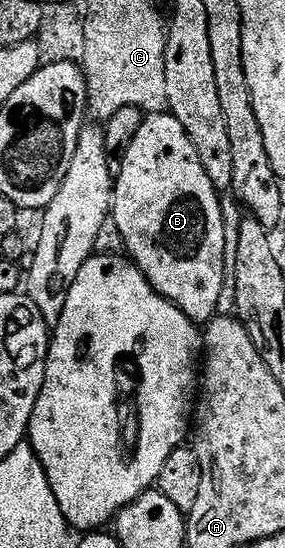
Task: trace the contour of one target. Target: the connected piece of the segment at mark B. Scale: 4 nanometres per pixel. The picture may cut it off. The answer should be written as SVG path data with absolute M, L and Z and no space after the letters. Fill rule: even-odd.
M148 113L143 116L143 119L141 121L140 128L136 131L135 135L127 141L126 146L124 147L122 151L122 156L124 156L124 160L120 163L120 171L118 167L118 174L115 176L114 179L114 186L112 189L112 209L110 212L110 223L111 226L116 226L116 231L118 234L120 234L120 239L122 242L124 242L123 250L126 252L127 258L131 259L133 263L135 263L136 268L140 270L141 273L144 274L146 277L146 281L150 286L161 295L164 299L169 299L169 301L172 302L174 306L176 306L177 309L180 310L180 312L187 317L188 319L191 319L193 323L197 325L206 325L208 324L212 319L216 318L218 312L221 310L220 307L220 298L224 295L224 287L226 291L226 263L224 267L224 255L226 256L226 252L228 251L228 246L226 245L226 237L228 234L230 234L229 228L224 228L224 211L222 208L220 208L220 199L216 194L218 194L218 188L215 183L213 183L212 179L208 176L208 171L205 169L204 166L200 163L200 158L198 157L198 153L194 149L194 145L190 141L190 137L186 133L186 129L182 125L182 121L178 121L176 119L176 116L171 113Z

